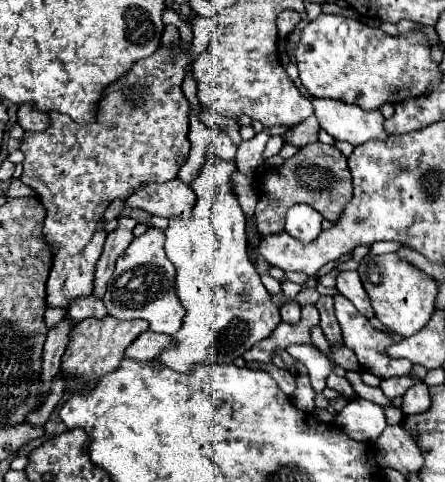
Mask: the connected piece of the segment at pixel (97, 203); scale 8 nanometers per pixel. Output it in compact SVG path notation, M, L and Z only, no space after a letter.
M195 17L189 21L189 25L193 31L193 41L189 43L189 47L181 39L177 43L161 45L159 51L155 51L147 59L137 61L123 77L113 81L111 87L103 89L97 105L101 107L97 113L97 121L79 125L73 123L67 115L51 111L51 123L45 131L25 131L19 147L25 155L21 181L35 191L35 195L47 209L47 217L43 223L43 239L53 251L53 265L47 279L47 305L67 307L71 299L93 293L95 267L107 239L103 213L109 203L119 197L129 197L133 187L143 181L169 181L177 177L181 163L185 163L191 149L191 143L187 139L191 105L181 91L181 83L195 61L193 57L203 53L209 45L217 20Z

